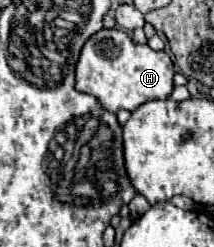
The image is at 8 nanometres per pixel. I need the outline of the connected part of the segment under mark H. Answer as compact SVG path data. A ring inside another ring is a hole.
M101 28L81 48L75 66L75 90L99 98L109 112L133 112L149 100L169 98L173 92L173 62L165 50L151 50L147 44L135 44L131 34L121 28Z

